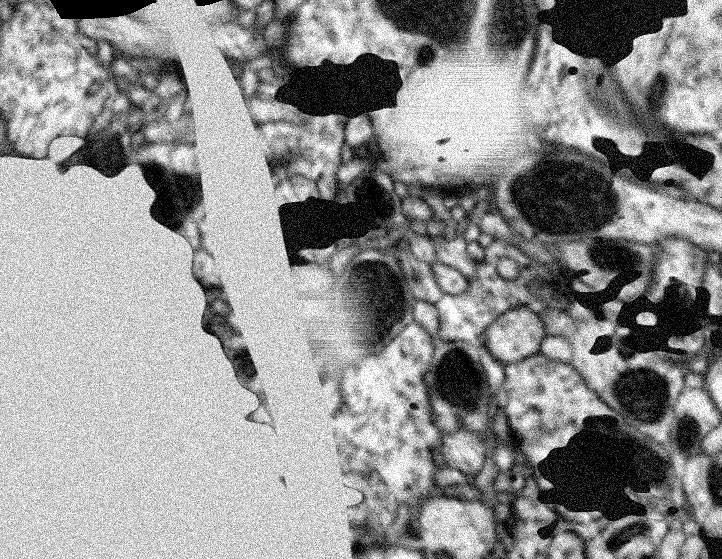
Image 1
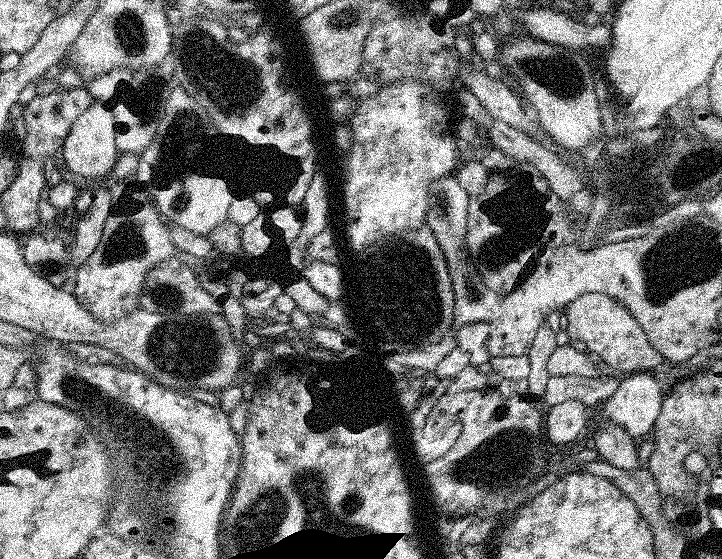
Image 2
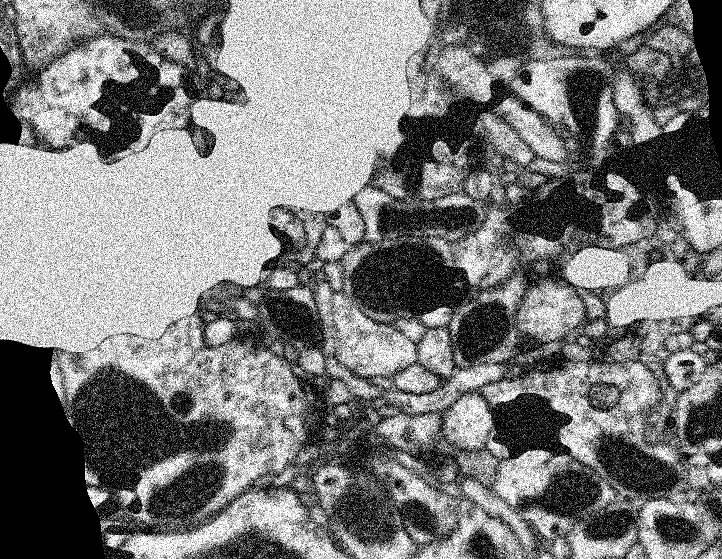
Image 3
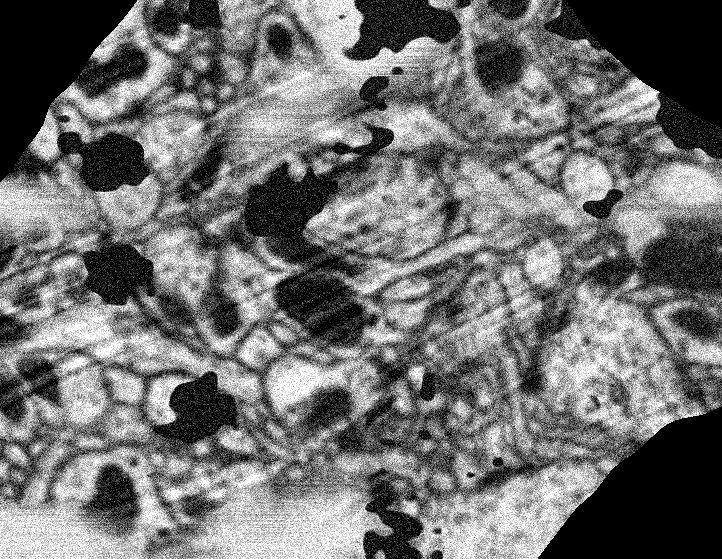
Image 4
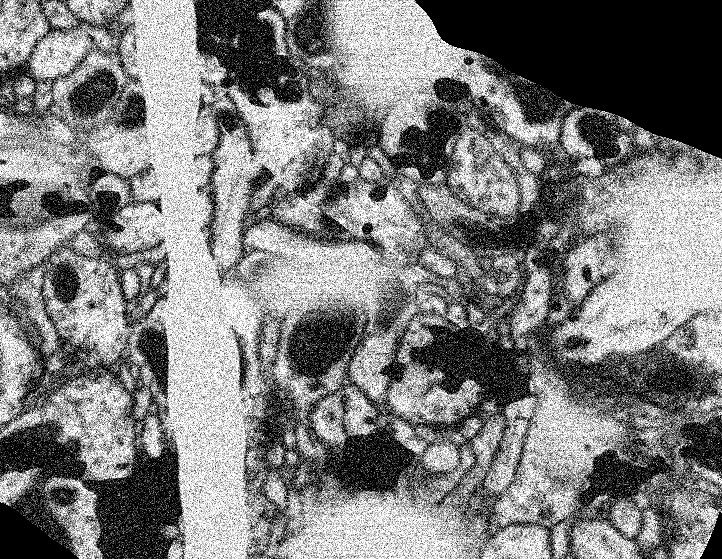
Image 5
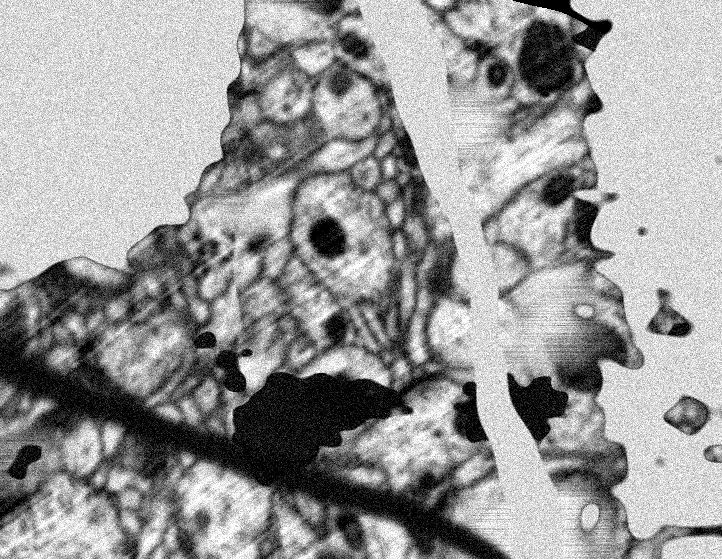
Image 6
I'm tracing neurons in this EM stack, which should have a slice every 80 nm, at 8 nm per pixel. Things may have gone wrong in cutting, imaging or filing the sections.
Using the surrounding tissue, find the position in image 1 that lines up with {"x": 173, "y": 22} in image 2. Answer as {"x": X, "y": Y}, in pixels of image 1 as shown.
{"x": 683, "y": 496}

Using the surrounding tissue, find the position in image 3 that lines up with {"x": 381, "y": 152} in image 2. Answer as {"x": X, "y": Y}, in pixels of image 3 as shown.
{"x": 520, "y": 250}

